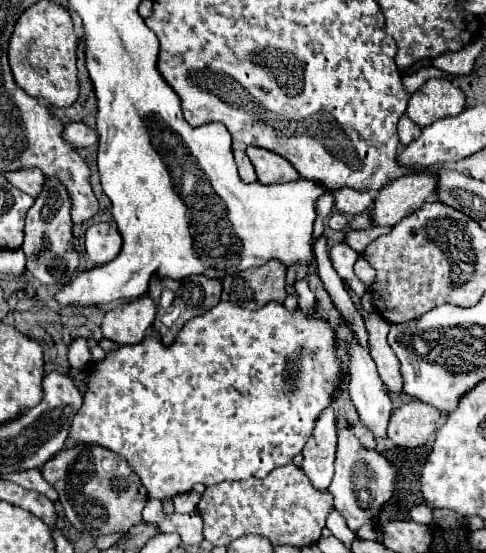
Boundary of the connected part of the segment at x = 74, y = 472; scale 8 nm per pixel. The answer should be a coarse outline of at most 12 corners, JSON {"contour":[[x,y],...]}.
{"contour":[[74,444],[46,462],[76,530],[142,522],[146,488],[108,448]]}

